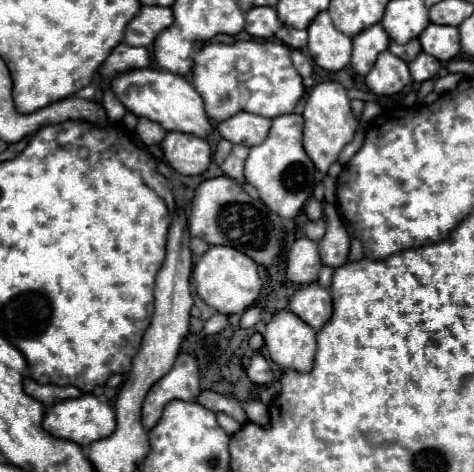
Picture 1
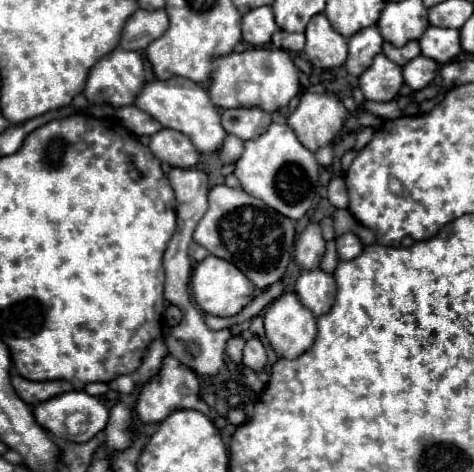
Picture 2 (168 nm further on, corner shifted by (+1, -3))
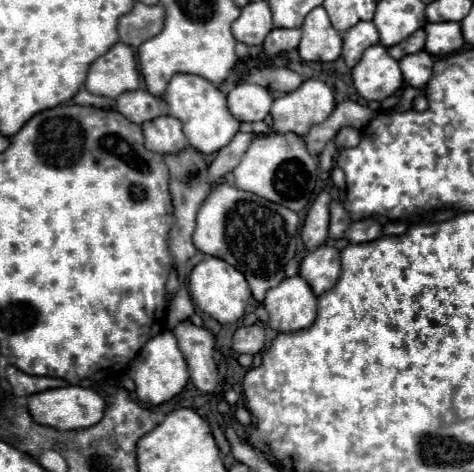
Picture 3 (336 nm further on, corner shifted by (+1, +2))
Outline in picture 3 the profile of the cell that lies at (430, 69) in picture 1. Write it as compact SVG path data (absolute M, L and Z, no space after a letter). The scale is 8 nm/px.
M425 50L421 52L415 52L415 54L409 54L405 58L399 60L401 64L401 72L403 72L403 78L409 86L415 86L415 88L421 88L425 86L431 76L433 76L433 56L427 54Z

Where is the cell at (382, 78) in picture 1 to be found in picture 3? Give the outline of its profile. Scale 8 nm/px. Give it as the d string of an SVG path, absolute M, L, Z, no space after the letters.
M381 44L367 48L359 64L353 68L351 76L359 96L377 102L393 96L395 90L399 90L403 84L399 62L393 60L387 54L387 48Z

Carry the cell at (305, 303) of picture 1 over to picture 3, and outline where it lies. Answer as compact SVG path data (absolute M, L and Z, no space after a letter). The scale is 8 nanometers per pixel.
M321 246L309 252L301 262L299 276L303 276L307 284L311 284L315 296L331 290L335 286L335 280L339 278L339 250Z

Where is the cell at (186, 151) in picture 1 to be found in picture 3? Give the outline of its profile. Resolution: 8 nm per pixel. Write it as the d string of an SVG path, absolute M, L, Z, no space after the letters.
M159 116L151 124L143 124L145 148L159 154L179 154L187 148L183 124L171 116Z

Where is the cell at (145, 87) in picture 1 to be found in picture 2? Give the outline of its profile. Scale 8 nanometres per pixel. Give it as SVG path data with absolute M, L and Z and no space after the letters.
M171 77L167 81L145 83L141 95L135 99L135 105L139 109L143 109L145 113L151 113L151 117L155 117L163 127L185 133L191 139L191 143L195 145L195 149L199 149L199 153L211 155L223 147L227 131L221 125L219 109L211 103L209 93L191 79Z

